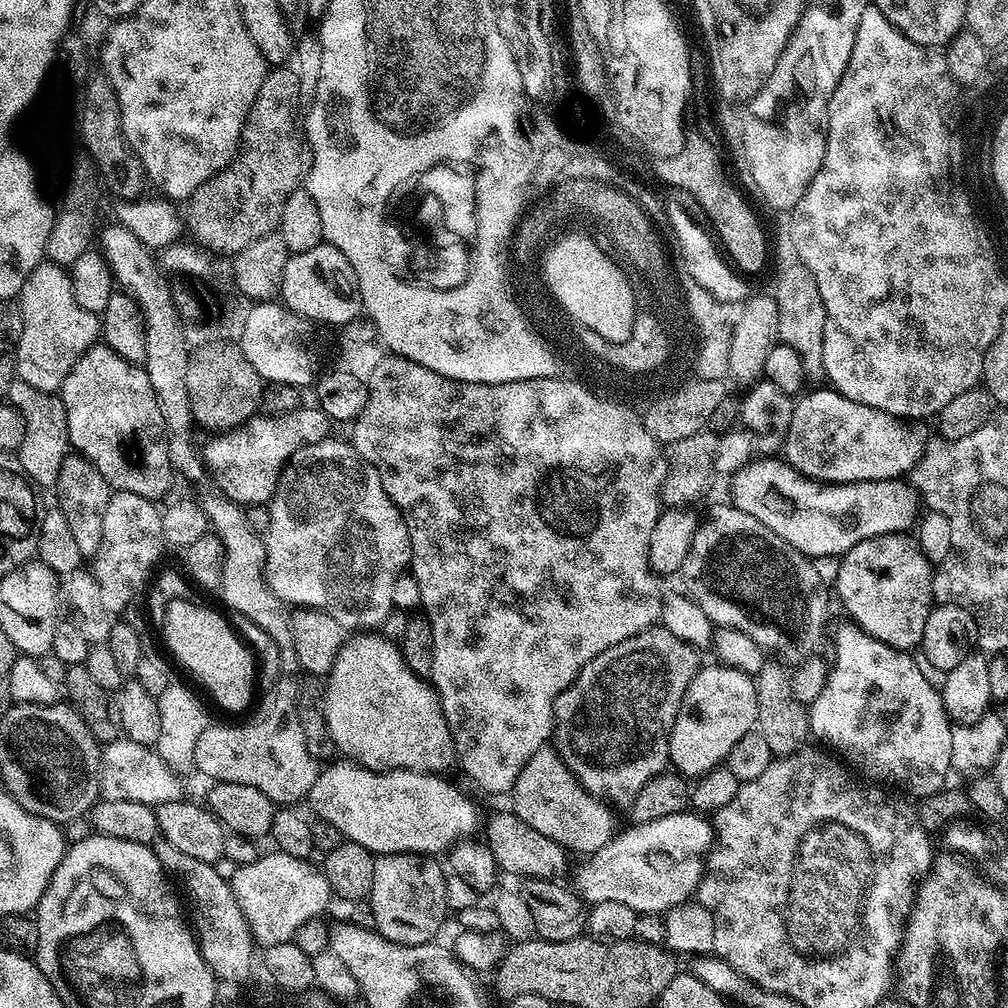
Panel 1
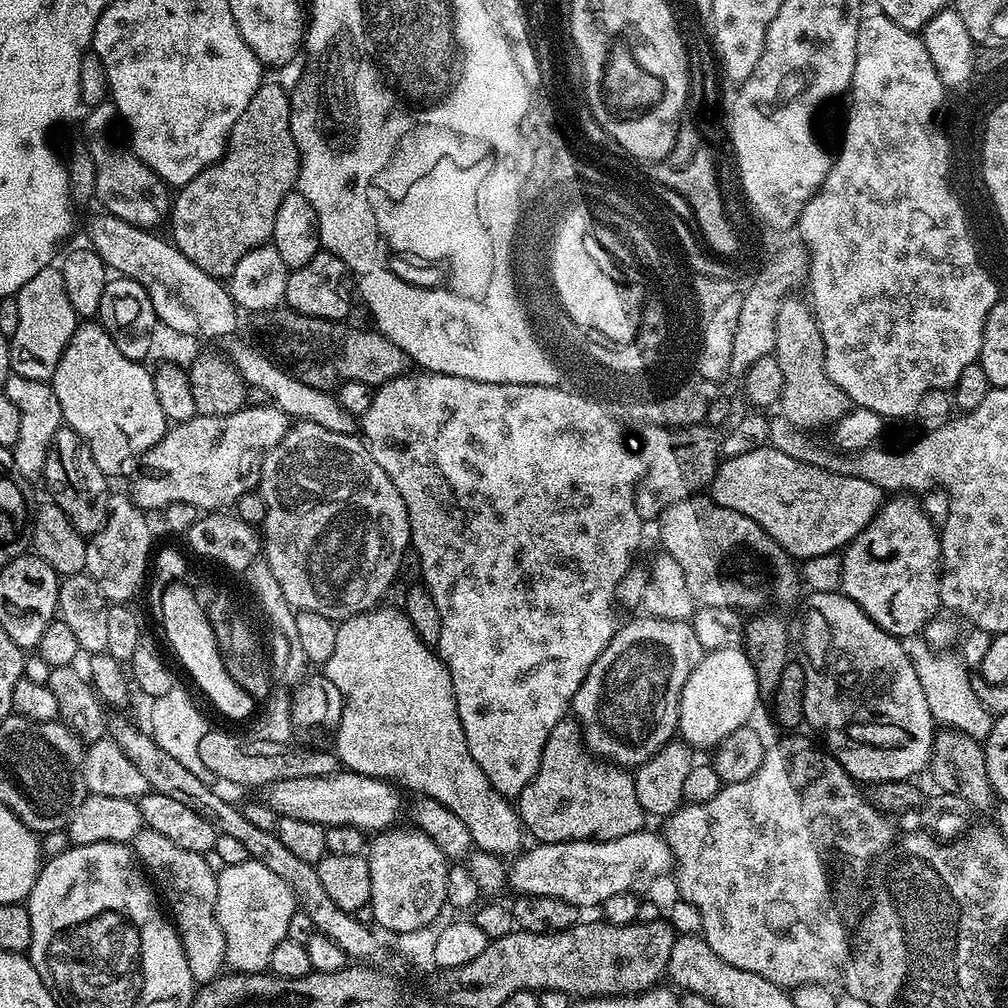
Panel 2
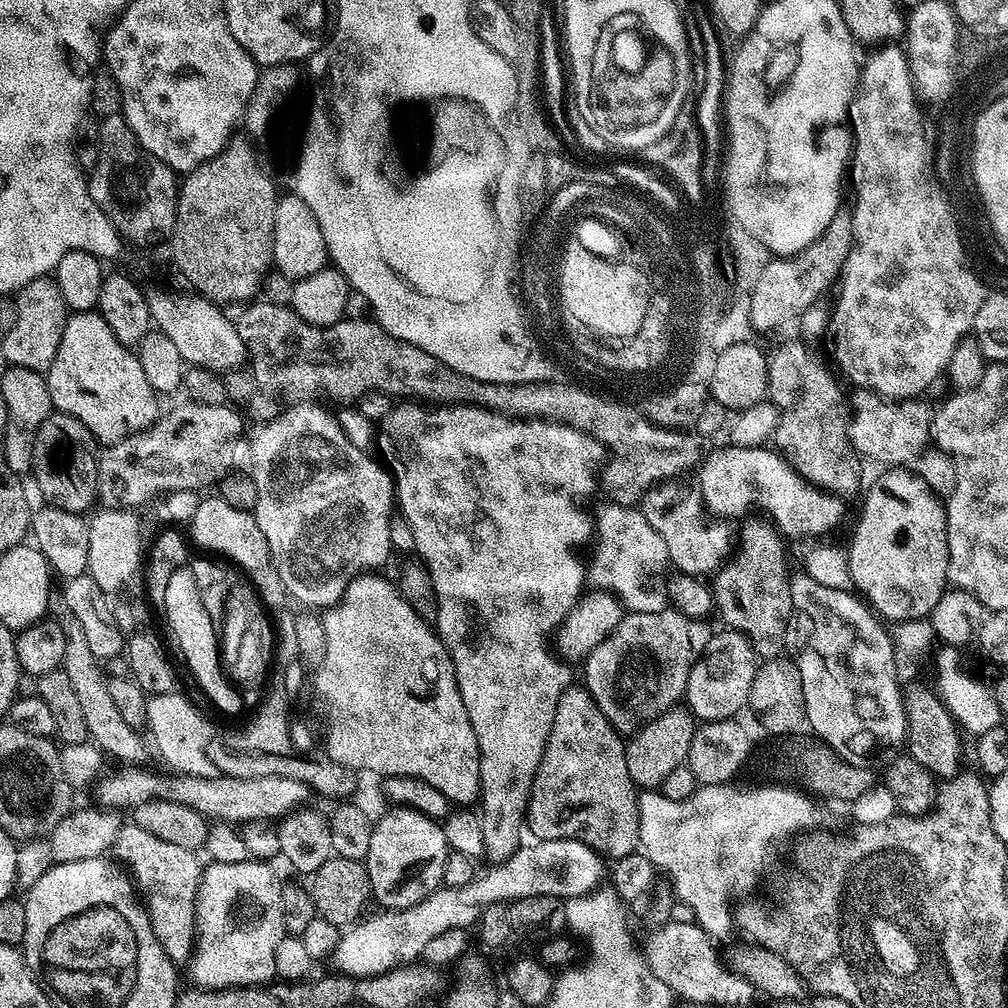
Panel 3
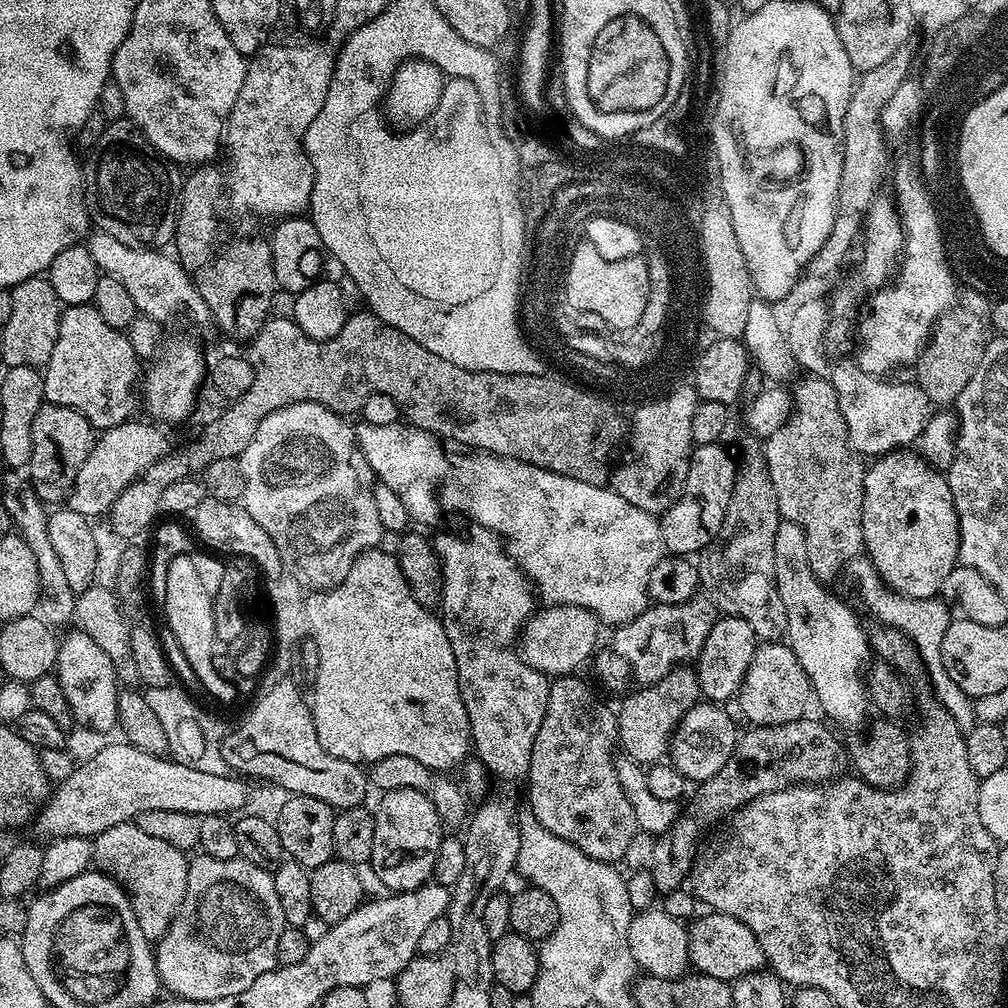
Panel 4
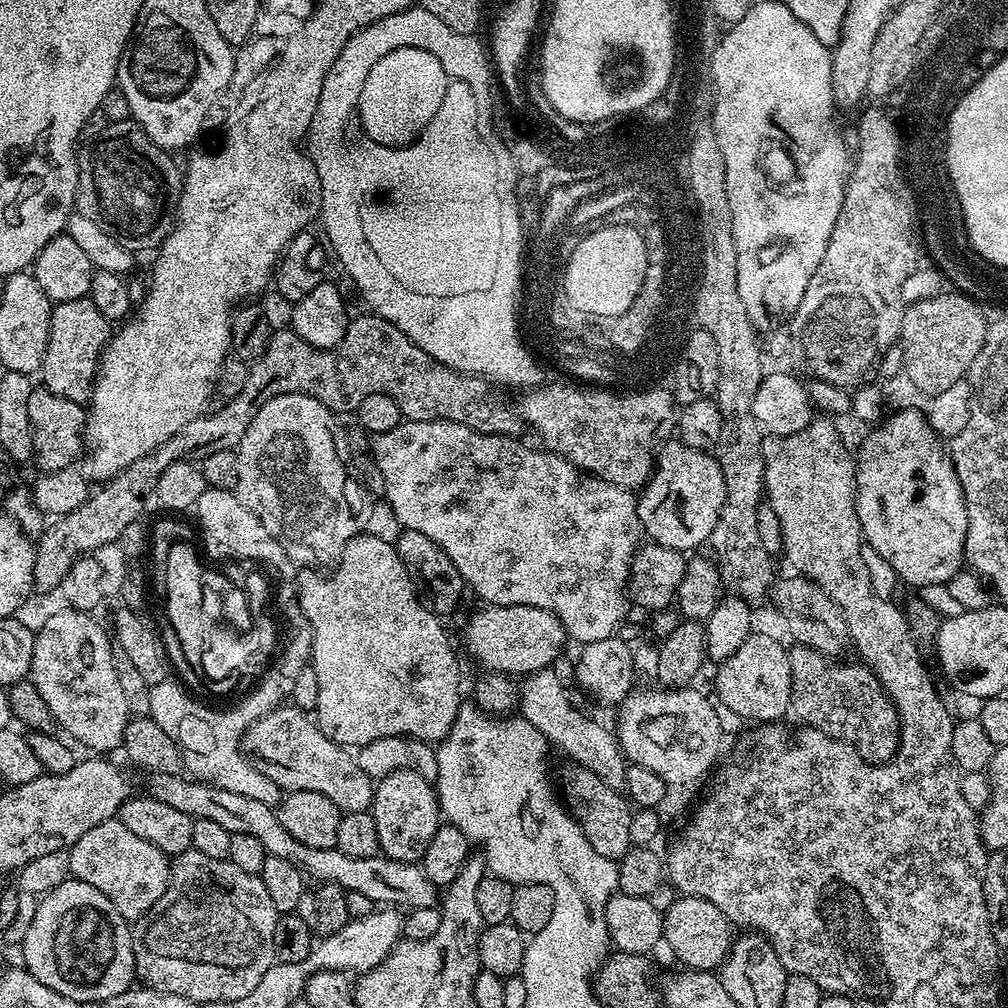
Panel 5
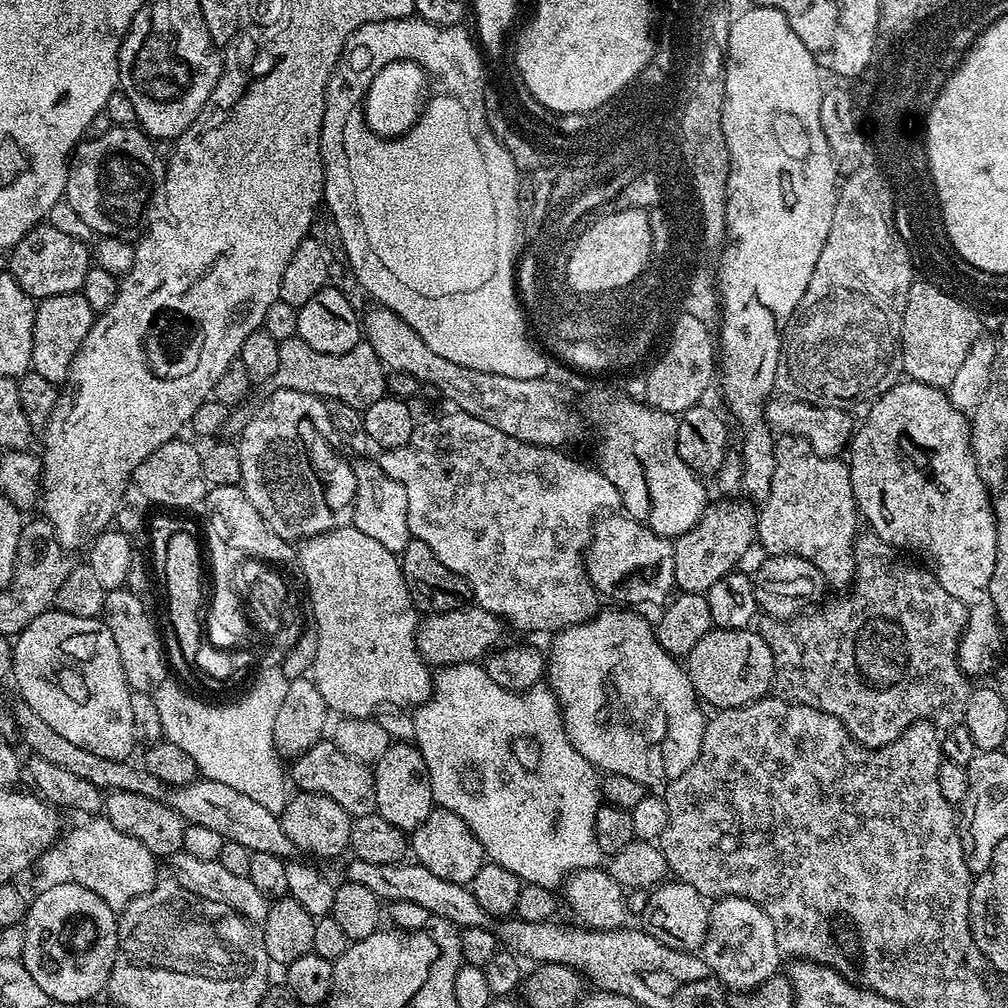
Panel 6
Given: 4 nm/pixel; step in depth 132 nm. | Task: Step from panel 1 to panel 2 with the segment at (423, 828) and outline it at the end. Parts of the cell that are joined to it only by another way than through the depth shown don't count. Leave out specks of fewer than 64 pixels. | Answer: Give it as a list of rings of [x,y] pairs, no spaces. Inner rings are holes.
[[[337,770],[329,776],[303,776],[279,780],[267,789],[266,803],[275,810],[277,817],[302,818],[302,822],[314,822],[325,826],[354,826],[365,834],[375,834],[388,830],[397,823],[400,796],[391,786],[393,787],[384,778]]]

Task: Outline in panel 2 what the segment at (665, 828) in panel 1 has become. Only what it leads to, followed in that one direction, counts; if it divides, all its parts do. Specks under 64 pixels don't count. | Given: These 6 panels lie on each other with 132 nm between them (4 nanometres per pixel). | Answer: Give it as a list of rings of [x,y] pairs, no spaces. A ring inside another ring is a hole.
[[[641,830],[634,834],[626,834],[622,838],[614,838],[613,840],[571,840],[570,842],[562,842],[561,844],[542,844],[537,843],[536,848],[529,847],[527,850],[521,851],[519,855],[511,861],[510,864],[510,884],[515,891],[520,894],[546,894],[550,898],[562,898],[562,902],[570,902],[575,908],[587,910],[595,906],[603,905],[606,898],[610,898],[613,894],[622,894],[623,892],[643,893],[643,888],[648,888],[655,882],[659,876],[664,876],[673,871],[674,859],[672,856],[672,848],[669,846],[667,839],[663,835],[660,836],[656,832],[648,832],[649,830]]]

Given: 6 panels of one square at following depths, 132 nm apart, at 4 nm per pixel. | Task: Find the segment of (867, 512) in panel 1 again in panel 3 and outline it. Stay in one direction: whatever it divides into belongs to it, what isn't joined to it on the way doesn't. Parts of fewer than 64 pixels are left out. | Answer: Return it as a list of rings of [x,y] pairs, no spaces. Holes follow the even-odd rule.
[[[768,446],[723,447],[714,449],[709,456],[707,453],[698,468],[698,487],[704,499],[704,507],[711,515],[721,518],[747,517],[752,513],[772,516],[768,518],[781,537],[793,536],[796,540],[803,536],[824,538],[831,528],[839,526],[840,519],[844,516],[844,504],[836,497],[839,495],[806,480],[779,451]]]

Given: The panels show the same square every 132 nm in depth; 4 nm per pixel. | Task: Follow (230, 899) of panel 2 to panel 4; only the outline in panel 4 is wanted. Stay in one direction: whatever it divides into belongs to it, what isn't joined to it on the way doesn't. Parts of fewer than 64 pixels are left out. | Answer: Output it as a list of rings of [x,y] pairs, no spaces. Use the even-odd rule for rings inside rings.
[[[196,854],[188,861],[188,873],[186,874],[186,886],[184,887],[184,897],[180,903],[180,909],[177,910],[168,928],[159,940],[155,941],[154,951],[156,954],[156,969],[160,975],[161,985],[168,988],[173,997],[182,1000],[213,1000],[214,998],[230,998],[230,994],[242,994],[246,986],[251,986],[257,978],[262,978],[272,968],[277,967],[276,951],[278,950],[278,934],[282,934],[285,928],[285,922],[282,918],[282,906],[278,906],[278,893],[274,891],[274,882],[272,881],[272,872],[267,868],[259,868],[250,862],[242,859],[223,860],[222,858],[210,858],[203,854]]]

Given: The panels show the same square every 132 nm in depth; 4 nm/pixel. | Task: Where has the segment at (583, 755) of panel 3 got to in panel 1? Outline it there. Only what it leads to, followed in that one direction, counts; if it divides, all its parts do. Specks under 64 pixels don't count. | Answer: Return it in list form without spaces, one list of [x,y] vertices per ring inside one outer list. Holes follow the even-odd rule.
[[[545,746],[530,754],[530,762],[522,766],[522,774],[518,774],[514,782],[510,799],[511,811],[522,822],[526,822],[526,826],[534,826],[538,834],[546,834],[546,838],[558,842],[571,853],[597,852],[614,835],[613,809],[581,787],[574,774],[562,762],[555,747]]]

